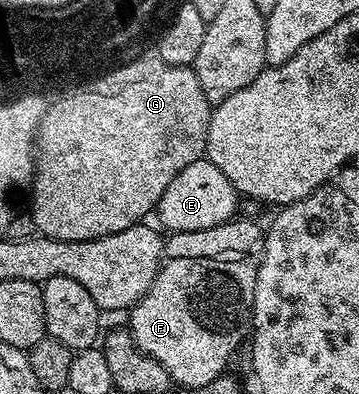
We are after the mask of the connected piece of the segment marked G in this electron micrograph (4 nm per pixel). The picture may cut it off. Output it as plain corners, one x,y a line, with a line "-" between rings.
153,58
152,67
118,67
109,72
108,81
103,81
95,88
87,89
81,94
66,98
63,102
54,106
50,115
42,123
42,149
36,155
34,169
34,226
37,234
46,236
47,239
56,241
84,241
85,239
102,239
105,235
120,233
132,225
143,222
146,214
153,212
158,206
160,197
164,197
164,189
172,185
172,177
180,173
180,169
188,169
192,161
203,158
206,153
208,141
208,125
212,105
208,97
204,97
204,89
200,89
200,81
196,77
193,66
181,67
180,65
168,65
163,59

